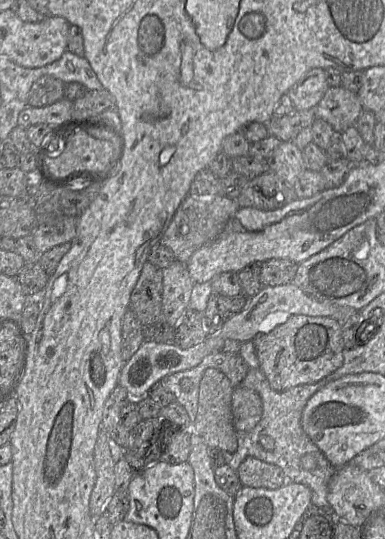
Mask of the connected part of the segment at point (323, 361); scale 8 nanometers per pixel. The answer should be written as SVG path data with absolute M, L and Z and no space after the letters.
M292 315L282 326L270 332L258 332L254 347L259 368L271 387L284 391L295 386L316 383L343 363L341 323L327 316Z

